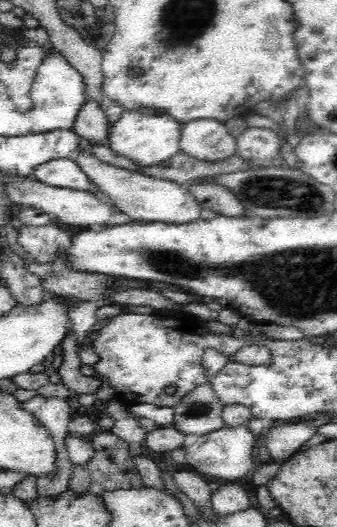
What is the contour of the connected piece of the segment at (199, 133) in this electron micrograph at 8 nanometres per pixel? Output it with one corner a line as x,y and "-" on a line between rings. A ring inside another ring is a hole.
204,118
191,120
181,125
179,145
181,151
188,156
208,162
216,162
235,154
236,138
228,133
224,123

